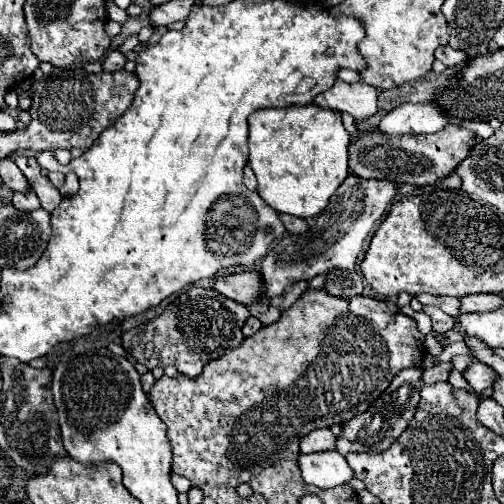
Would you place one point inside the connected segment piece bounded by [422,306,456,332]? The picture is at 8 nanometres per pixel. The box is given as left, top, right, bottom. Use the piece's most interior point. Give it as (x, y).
(441, 322)

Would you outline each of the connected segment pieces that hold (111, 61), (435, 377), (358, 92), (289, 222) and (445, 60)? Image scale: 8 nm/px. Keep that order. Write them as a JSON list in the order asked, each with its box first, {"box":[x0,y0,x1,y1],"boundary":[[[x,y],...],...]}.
[{"box":[102,50,126,72],"boundary":[[[112,50],[112,52],[108,52],[108,56],[102,62],[102,70],[104,72],[118,72],[124,68],[124,64],[126,64],[124,54],[120,54],[118,50]]]},{"box":[422,362,452,384],"boundary":[[[442,362],[442,364],[438,364],[438,366],[432,366],[432,368],[424,370],[424,372],[422,372],[424,384],[436,384],[436,382],[448,380],[450,368],[452,368],[452,362]]]},{"box":[316,80,378,120],"boundary":[[[336,80],[334,86],[316,96],[316,104],[340,112],[348,112],[354,120],[366,120],[376,114],[376,98],[378,90],[370,84],[348,84],[344,80]]]},{"box":[280,214,308,234],"boundary":[[[280,214],[280,220],[284,222],[284,226],[286,226],[286,230],[290,234],[304,234],[308,230],[308,226],[306,226],[306,222],[302,218],[288,216],[288,214]]]},{"box":[436,46,468,68],"boundary":[[[440,46],[436,50],[436,60],[440,60],[444,66],[450,68],[450,66],[456,66],[456,64],[466,62],[468,60],[468,54],[466,52],[460,52],[460,50],[452,48],[452,46]]]}]

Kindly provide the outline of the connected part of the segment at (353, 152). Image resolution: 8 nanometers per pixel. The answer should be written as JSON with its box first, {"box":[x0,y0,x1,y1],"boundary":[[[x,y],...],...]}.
{"box":[350,124,480,186],"boundary":[[[448,124],[436,134],[406,134],[406,136],[384,136],[380,132],[358,132],[350,142],[350,168],[360,178],[374,180],[400,180],[400,184],[412,186],[432,186],[452,174],[458,164],[468,156],[470,148],[480,138],[462,126]]]}

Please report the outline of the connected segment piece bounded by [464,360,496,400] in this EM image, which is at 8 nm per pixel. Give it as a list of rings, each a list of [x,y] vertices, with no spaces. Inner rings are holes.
[[[472,360],[468,364],[468,368],[464,370],[464,380],[470,384],[472,390],[476,390],[478,398],[482,400],[482,392],[496,380],[496,374],[494,374],[492,368],[486,368],[484,364]]]

